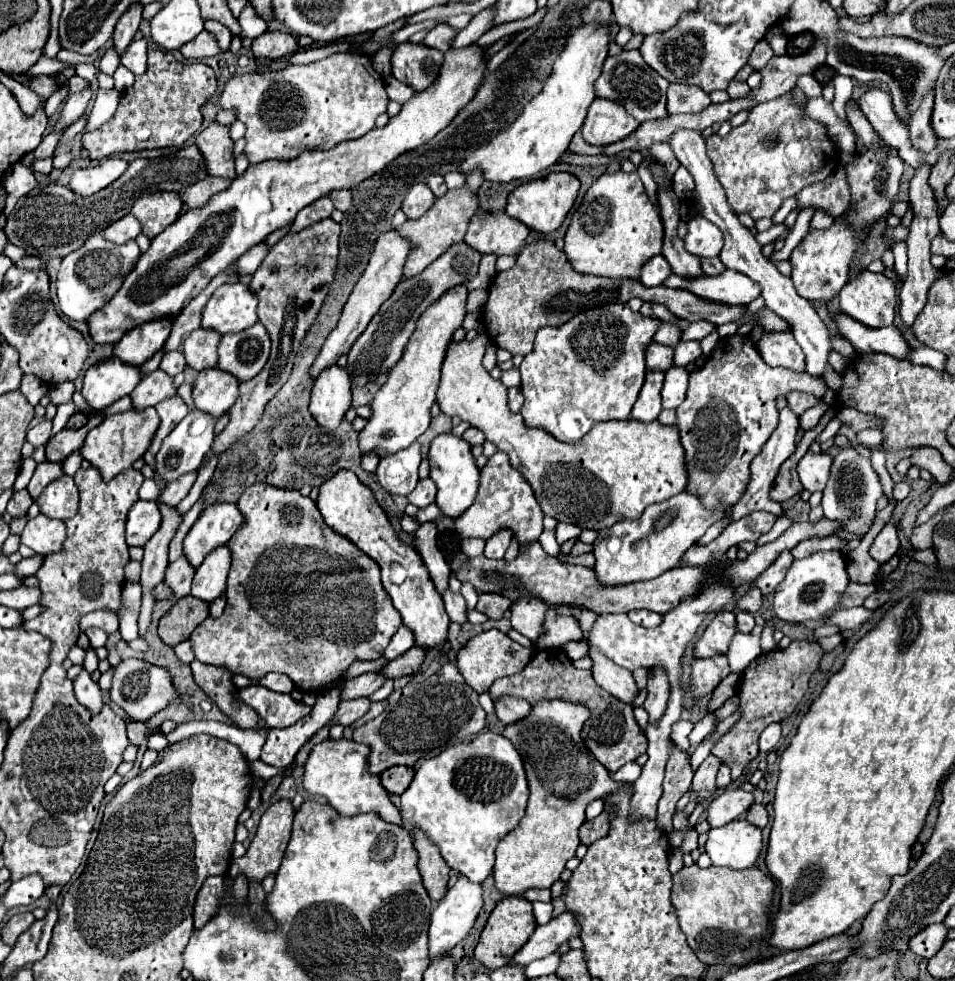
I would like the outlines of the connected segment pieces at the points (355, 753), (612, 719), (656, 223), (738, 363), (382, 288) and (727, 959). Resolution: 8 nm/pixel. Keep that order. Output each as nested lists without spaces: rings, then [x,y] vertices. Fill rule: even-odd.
[[[345,738],[337,740],[337,742],[325,740],[325,742],[317,744],[309,754],[309,760],[305,764],[303,786],[309,794],[319,794],[319,796],[327,798],[327,802],[341,816],[357,816],[361,812],[375,812],[385,822],[403,826],[399,810],[389,800],[389,794],[381,786],[379,776],[371,776],[371,772],[367,768],[367,760],[369,760],[369,748],[365,744],[357,744],[357,742],[345,740]]]
[[[563,648],[539,650],[519,674],[495,680],[493,686],[489,688],[489,694],[493,698],[505,696],[505,694],[517,696],[517,698],[527,700],[529,704],[535,704],[537,700],[543,700],[543,698],[547,698],[547,700],[549,698],[563,698],[569,702],[585,704],[591,710],[591,718],[585,722],[581,736],[583,736],[587,748],[593,752],[593,756],[609,772],[615,772],[623,764],[637,760],[647,750],[647,738],[633,716],[633,706],[623,704],[621,700],[615,700],[615,696],[611,696],[609,692],[603,692],[603,688],[599,688],[595,684],[591,670],[573,668],[571,660],[563,654]],[[563,660],[565,660],[565,664],[563,664]]]
[[[617,172],[617,174],[603,174],[599,176],[593,186],[583,196],[581,206],[573,212],[571,224],[565,234],[565,254],[571,266],[579,274],[593,274],[593,276],[607,276],[607,278],[627,278],[639,280],[641,266],[651,260],[653,256],[661,254],[663,244],[663,222],[659,216],[657,206],[645,194],[643,182],[639,180],[637,172]]]
[[[741,334],[721,338],[711,356],[707,358],[707,362],[689,376],[687,398],[677,408],[677,426],[681,430],[681,444],[685,448],[685,458],[687,458],[687,474],[689,474],[687,490],[695,492],[703,500],[705,508],[717,508],[719,504],[731,508],[743,496],[743,490],[747,488],[749,482],[749,464],[761,452],[763,444],[767,442],[767,436],[771,436],[779,420],[775,400],[781,394],[789,394],[803,388],[809,388],[809,392],[815,394],[817,398],[821,398],[821,394],[825,392],[823,380],[813,378],[807,372],[797,374],[785,368],[767,366],[759,356],[759,350],[753,344],[751,336],[741,336]]]
[[[387,230],[379,236],[379,240],[375,242],[375,250],[369,258],[369,264],[367,264],[367,270],[363,272],[363,276],[359,278],[359,282],[355,284],[345,308],[343,308],[343,314],[341,314],[341,320],[339,324],[335,326],[335,330],[327,336],[319,356],[315,358],[315,364],[311,366],[311,378],[315,380],[325,368],[337,364],[337,360],[347,354],[351,350],[351,346],[355,344],[355,340],[361,336],[361,332],[365,332],[367,324],[371,322],[371,318],[379,312],[381,304],[391,296],[391,292],[395,290],[395,286],[399,284],[401,276],[403,276],[403,264],[407,260],[411,252],[411,242],[403,236],[397,234],[397,230]]]
[[[683,866],[673,876],[671,904],[675,906],[681,932],[703,964],[749,964],[767,934],[767,904],[773,898],[775,882],[757,866],[745,870]]]

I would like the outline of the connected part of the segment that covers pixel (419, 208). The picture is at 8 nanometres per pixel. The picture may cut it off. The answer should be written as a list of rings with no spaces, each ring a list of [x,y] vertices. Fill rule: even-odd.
[[[413,184],[407,192],[407,196],[403,198],[403,204],[401,204],[401,210],[405,212],[407,218],[415,220],[415,218],[421,218],[435,202],[435,196],[433,192],[427,188],[427,184]]]

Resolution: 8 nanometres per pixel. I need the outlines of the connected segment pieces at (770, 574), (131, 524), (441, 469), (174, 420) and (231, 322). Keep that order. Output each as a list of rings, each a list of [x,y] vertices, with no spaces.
[[[787,550],[787,552],[781,552],[779,558],[755,580],[757,588],[763,592],[763,596],[771,594],[775,590],[775,586],[783,580],[783,576],[787,574],[787,568],[793,564],[793,554]]]
[[[135,502],[127,514],[127,544],[129,546],[145,546],[147,540],[159,530],[161,512],[155,502]]]
[[[439,434],[429,450],[429,464],[431,464],[431,480],[437,484],[437,508],[447,518],[459,518],[475,500],[477,486],[479,486],[479,468],[471,454],[471,446],[453,434]]]
[[[173,396],[173,398],[167,398],[167,400],[159,402],[159,404],[155,406],[155,410],[157,410],[157,414],[159,414],[159,418],[161,418],[161,424],[159,424],[159,428],[157,428],[153,440],[151,440],[151,446],[149,446],[147,452],[143,454],[143,460],[145,460],[149,466],[153,466],[155,454],[157,454],[157,450],[161,448],[163,438],[165,438],[165,436],[179,424],[179,420],[183,420],[183,418],[187,416],[187,412],[189,412],[187,406],[185,406],[185,402],[183,402],[179,396]]]
[[[241,282],[219,286],[201,312],[203,328],[219,334],[241,332],[257,324],[257,296]]]

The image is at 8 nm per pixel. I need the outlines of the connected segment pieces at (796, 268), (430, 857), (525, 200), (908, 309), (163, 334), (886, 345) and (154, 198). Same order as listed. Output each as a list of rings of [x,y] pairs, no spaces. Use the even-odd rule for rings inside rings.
[[[837,218],[837,222],[833,222],[829,230],[811,232],[793,250],[789,258],[793,266],[791,280],[799,296],[803,296],[809,302],[823,302],[823,304],[827,304],[833,296],[837,296],[839,290],[847,284],[847,264],[851,262],[851,256],[857,246],[859,246],[857,236],[851,234],[851,230],[847,228],[847,224],[841,218]]]
[[[415,828],[413,834],[413,846],[419,854],[419,872],[423,876],[423,884],[431,896],[433,902],[439,902],[441,896],[445,896],[447,892],[447,880],[449,880],[449,866],[443,860],[443,856],[439,854],[439,848],[435,844],[431,844],[429,836],[423,834],[419,828]]]
[[[551,172],[545,178],[539,178],[539,180],[533,180],[533,182],[525,182],[521,186],[517,186],[509,194],[505,214],[515,218],[515,220],[519,220],[519,222],[523,222],[533,232],[549,234],[549,232],[555,232],[563,224],[567,212],[575,204],[577,192],[579,192],[579,180],[573,174]]]
[[[921,166],[917,172],[915,172],[915,178],[911,180],[911,190],[909,190],[909,200],[911,200],[911,206],[913,206],[913,222],[909,226],[909,238],[907,238],[907,254],[909,254],[909,276],[907,276],[907,282],[901,286],[899,290],[899,316],[901,316],[901,322],[905,328],[911,328],[911,324],[915,322],[915,316],[923,310],[925,306],[925,300],[927,300],[927,290],[929,286],[939,278],[939,272],[937,268],[931,266],[929,258],[931,258],[931,252],[929,252],[929,246],[931,246],[931,240],[939,234],[939,212],[937,212],[937,206],[935,206],[935,198],[931,194],[931,186],[929,186],[929,168],[927,166]]]
[[[153,320],[145,322],[133,330],[129,330],[113,348],[113,356],[117,356],[125,364],[141,366],[147,362],[157,350],[163,348],[163,342],[169,338],[171,320]]]
[[[837,314],[835,324],[837,324],[839,332],[853,344],[855,352],[859,352],[859,354],[883,352],[883,354],[889,354],[895,358],[903,358],[911,350],[895,326],[867,328],[861,322],[855,322],[853,318],[849,318],[845,314]]]
[[[155,192],[143,196],[131,208],[131,214],[141,222],[143,234],[147,238],[155,238],[169,224],[173,224],[179,212],[181,212],[181,200],[175,192]]]

